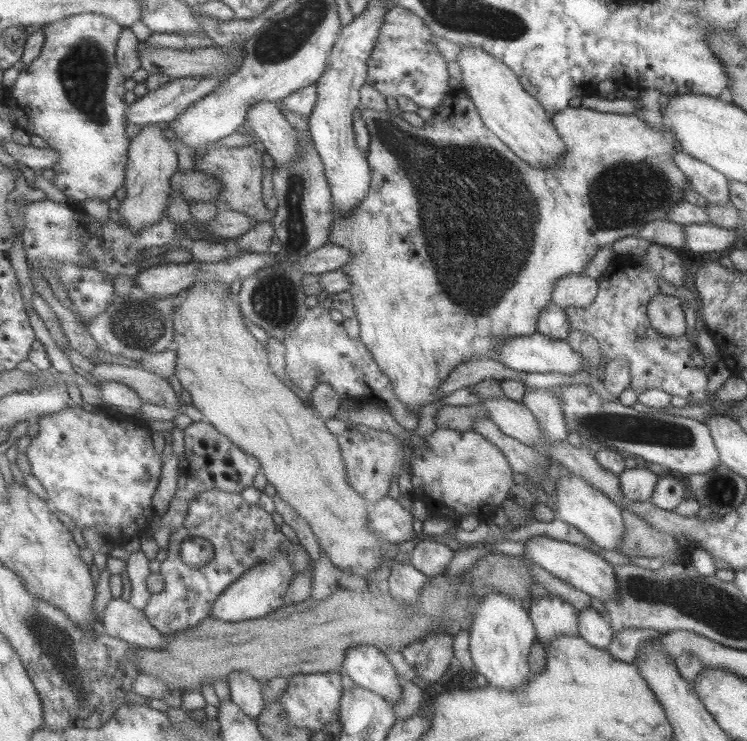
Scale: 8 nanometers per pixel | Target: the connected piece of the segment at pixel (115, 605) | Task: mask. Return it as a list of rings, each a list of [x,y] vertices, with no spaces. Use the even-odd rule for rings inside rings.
[[[114,598],[102,614],[104,632],[140,648],[161,649],[167,645],[166,636],[151,624],[146,612],[133,607],[128,600]]]

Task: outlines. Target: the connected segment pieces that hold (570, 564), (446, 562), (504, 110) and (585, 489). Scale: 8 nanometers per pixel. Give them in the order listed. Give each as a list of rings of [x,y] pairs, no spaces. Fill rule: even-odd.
[[[535,535],[526,540],[524,554],[551,574],[555,574],[559,580],[567,582],[573,588],[601,602],[613,599],[617,595],[619,586],[618,580],[615,578],[614,568],[600,555],[593,553],[589,549],[569,544],[569,542],[561,542],[561,540],[551,538],[547,535]]]
[[[425,539],[418,542],[410,553],[410,562],[426,575],[434,577],[447,572],[455,553],[439,540]]]
[[[462,47],[457,63],[462,69],[461,86],[475,102],[483,122],[532,167],[555,169],[563,157],[563,140],[552,117],[539,99],[527,92],[519,75],[503,59],[479,47]]]
[[[563,470],[558,480],[559,486],[555,488],[555,495],[559,520],[581,531],[589,541],[595,543],[595,546],[619,552],[617,545],[619,541],[623,541],[623,531],[625,531],[619,505],[615,505],[611,499],[596,490],[595,486],[571,471]]]

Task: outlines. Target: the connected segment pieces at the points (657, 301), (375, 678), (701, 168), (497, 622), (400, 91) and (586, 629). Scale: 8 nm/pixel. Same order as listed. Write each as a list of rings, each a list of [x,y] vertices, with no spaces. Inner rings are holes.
[[[659,292],[647,302],[647,319],[651,327],[663,337],[680,337],[685,332],[685,316],[681,302],[673,296]]]
[[[359,645],[349,649],[343,672],[355,684],[367,687],[382,698],[394,704],[401,702],[403,679],[379,647]]]
[[[677,146],[677,151],[673,153],[673,162],[689,180],[689,187],[692,191],[703,196],[709,205],[719,206],[730,200],[728,180],[719,171],[685,154],[680,146]]]
[[[499,592],[489,593],[481,599],[469,634],[469,649],[474,666],[488,684],[508,692],[516,692],[525,685],[534,674],[530,656],[537,642],[537,629],[524,603]]]
[[[396,5],[386,15],[381,34],[367,62],[369,76],[366,84],[375,86],[387,98],[407,97],[419,106],[435,111],[452,89],[447,62],[435,44],[432,28],[407,7]]]
[[[589,606],[578,611],[578,635],[591,646],[606,649],[613,632],[607,619]]]

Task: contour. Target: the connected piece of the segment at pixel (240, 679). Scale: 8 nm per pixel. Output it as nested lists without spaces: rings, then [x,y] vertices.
[[[233,672],[227,681],[232,702],[235,702],[247,717],[257,722],[266,708],[263,683],[249,672]]]

